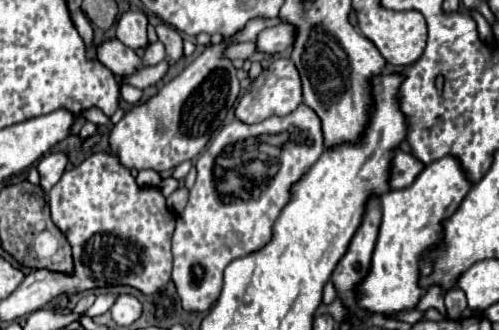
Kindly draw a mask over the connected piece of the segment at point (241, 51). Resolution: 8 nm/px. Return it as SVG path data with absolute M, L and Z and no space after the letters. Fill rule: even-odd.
M241 42L241 44L231 44L227 50L225 50L225 56L227 58L241 58L241 60L247 60L249 56L253 56L257 50L255 50L255 42Z

